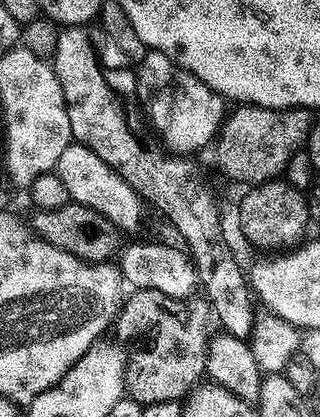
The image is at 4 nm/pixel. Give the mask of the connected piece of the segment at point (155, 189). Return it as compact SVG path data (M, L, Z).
M70 25L62 28L57 34L55 51L51 64L55 75L59 79L59 87L63 87L63 99L67 107L67 119L71 119L71 131L74 142L99 155L111 171L118 173L125 182L131 186L142 199L142 202L154 205L167 220L173 221L177 233L182 237L184 248L187 250L193 266L197 268L197 279L200 292L204 300L208 301L212 316L224 332L236 337L248 338L253 327L255 310L253 311L253 297L251 285L247 280L246 270L241 270L235 254L229 250L225 242L225 229L221 226L221 213L217 210L217 201L209 194L209 189L197 178L193 170L192 160L181 155L174 155L166 151L156 140L148 141L147 138L137 138L133 134L133 125L129 122L129 109L136 110L137 79L132 68L129 69L104 69L97 58L97 49L89 38L88 28L80 25Z

